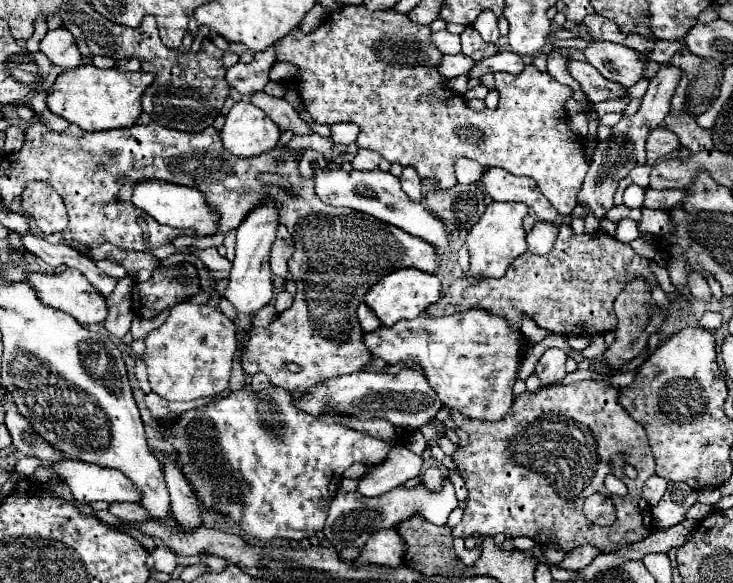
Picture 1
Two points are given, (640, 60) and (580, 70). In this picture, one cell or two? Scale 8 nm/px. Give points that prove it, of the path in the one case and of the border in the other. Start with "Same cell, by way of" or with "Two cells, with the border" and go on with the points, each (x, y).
Two cells, with the border (586, 61), (596, 67), (602, 74), (602, 77), (605, 77), (605, 80), (619, 83), (627, 88)

